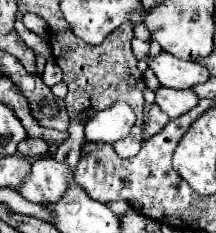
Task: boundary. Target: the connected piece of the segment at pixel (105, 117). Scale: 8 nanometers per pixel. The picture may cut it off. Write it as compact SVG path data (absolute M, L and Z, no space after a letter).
M118 100L110 108L98 112L86 124L86 140L114 144L118 140L124 140L124 136L128 136L134 122L136 114L132 112L132 108Z

